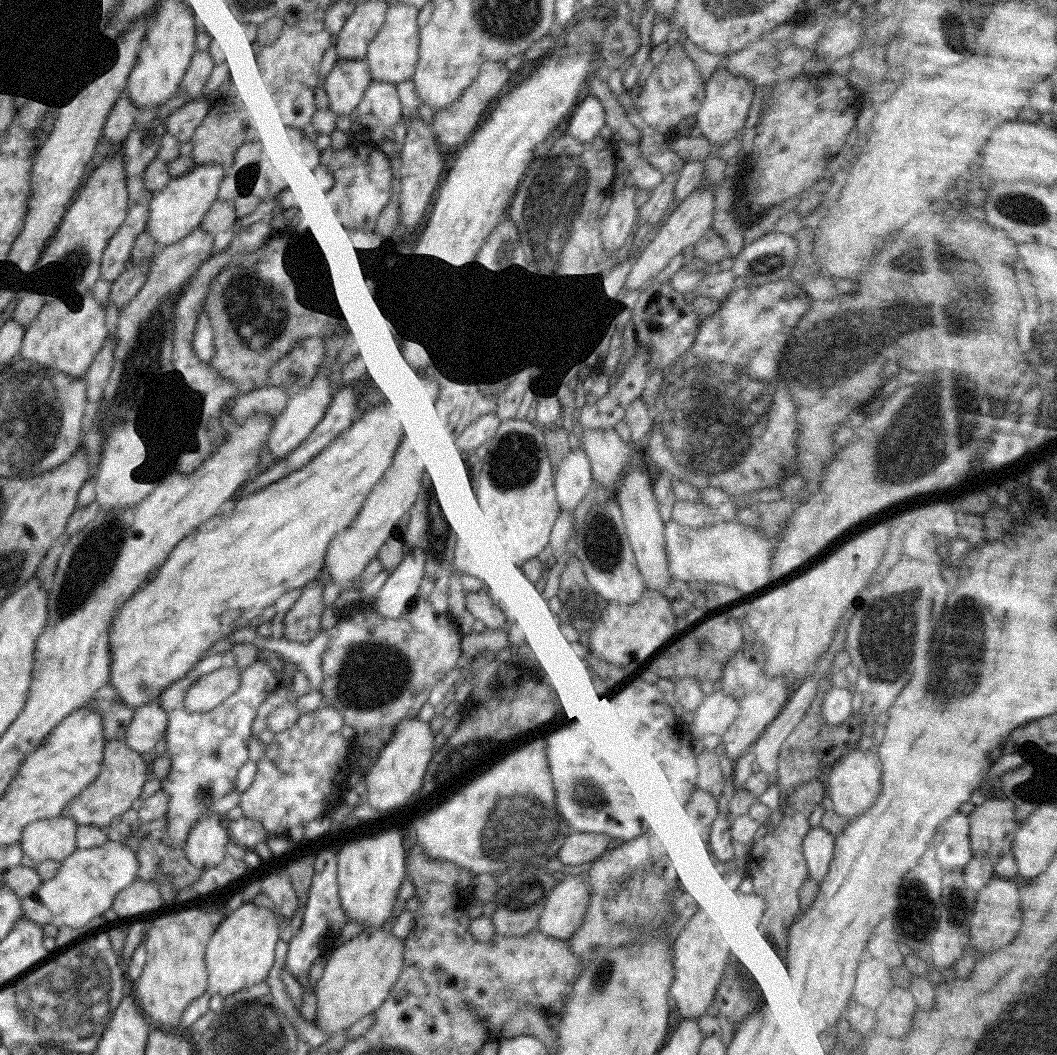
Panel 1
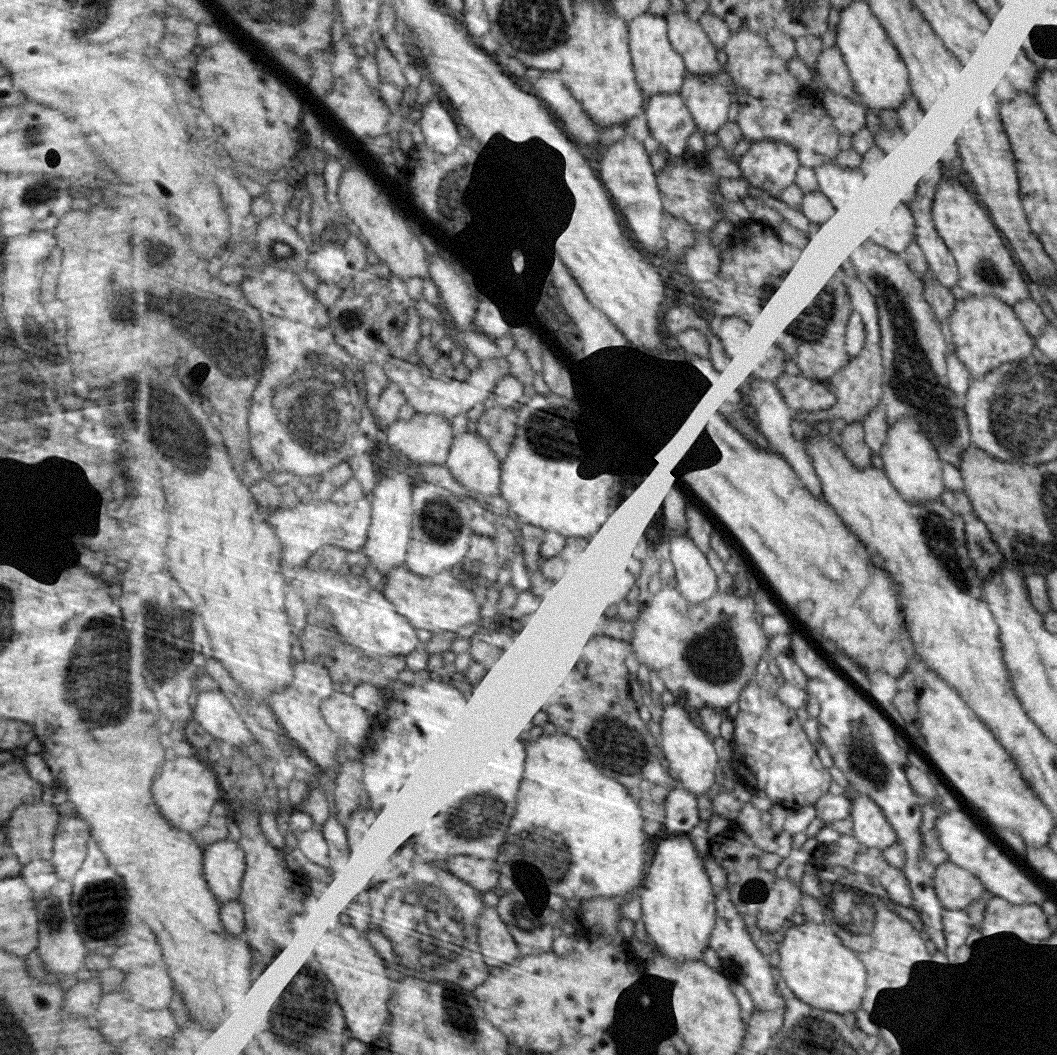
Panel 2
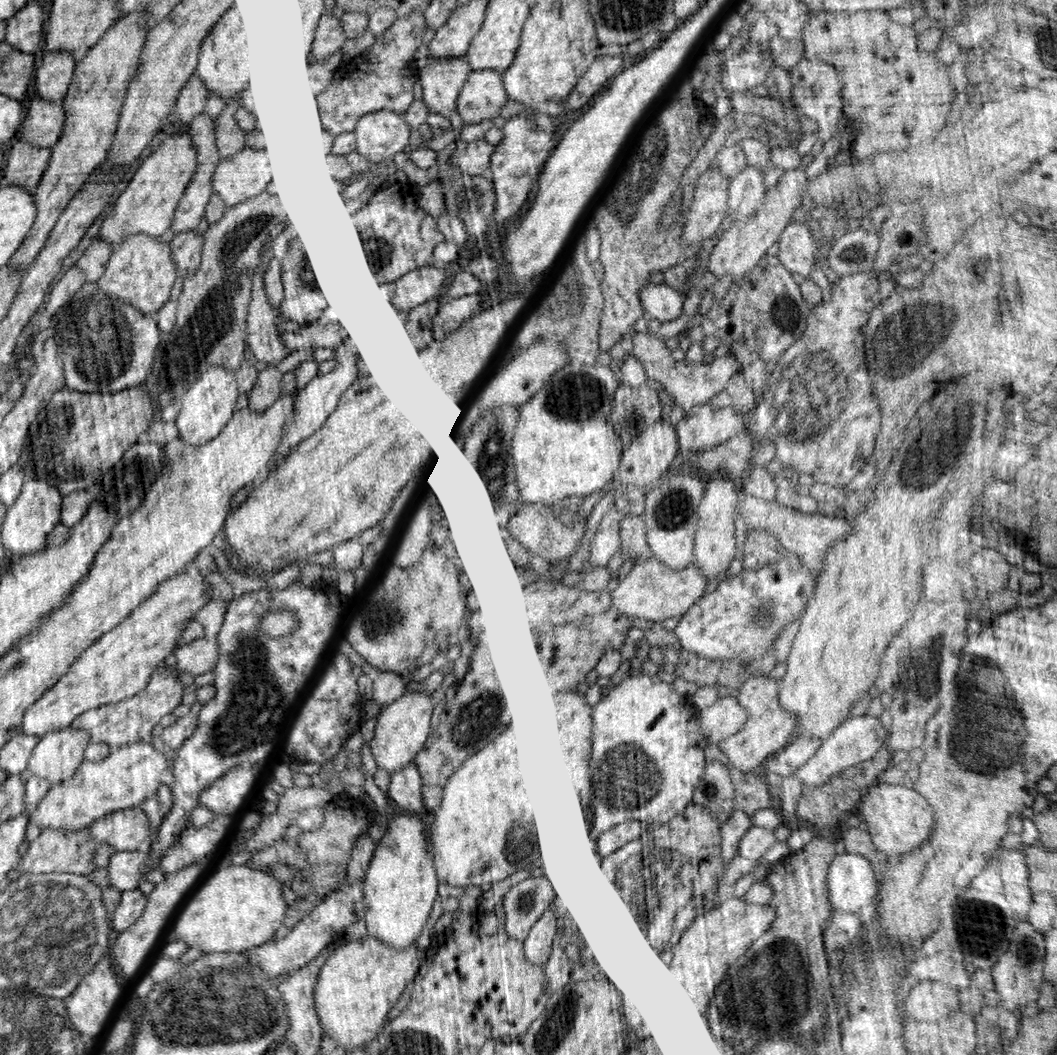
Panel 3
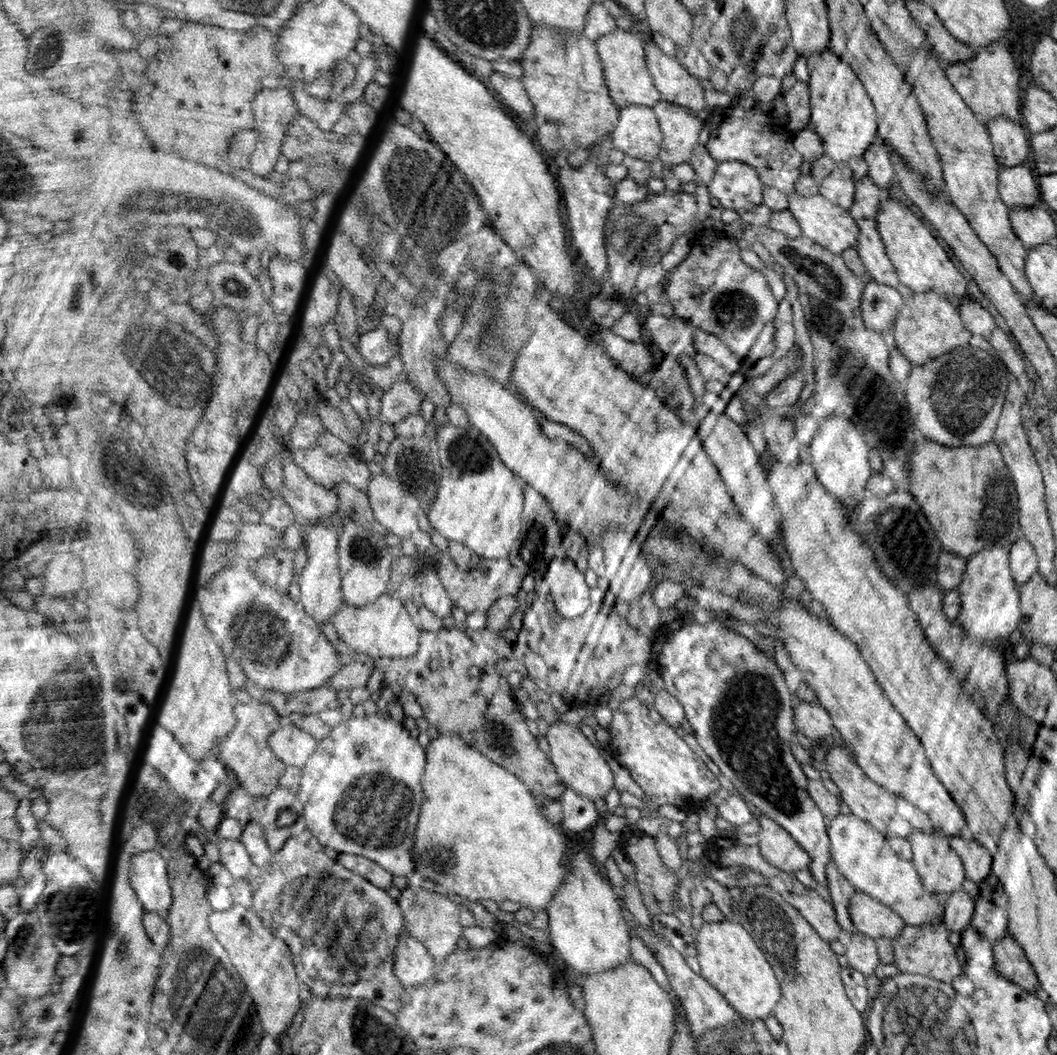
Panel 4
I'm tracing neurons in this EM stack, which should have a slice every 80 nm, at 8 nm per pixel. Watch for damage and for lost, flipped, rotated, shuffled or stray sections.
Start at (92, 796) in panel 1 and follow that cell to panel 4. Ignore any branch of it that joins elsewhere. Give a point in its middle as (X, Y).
(889, 815)

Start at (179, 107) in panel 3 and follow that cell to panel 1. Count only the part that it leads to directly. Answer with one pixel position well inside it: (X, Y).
(121, 122)

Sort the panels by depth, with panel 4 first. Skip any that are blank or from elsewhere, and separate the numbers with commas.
4, 3, 2, 1

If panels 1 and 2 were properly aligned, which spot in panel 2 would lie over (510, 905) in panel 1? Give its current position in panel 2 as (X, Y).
(541, 929)

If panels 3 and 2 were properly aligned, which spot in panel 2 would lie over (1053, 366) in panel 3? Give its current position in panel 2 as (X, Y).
(75, 354)

